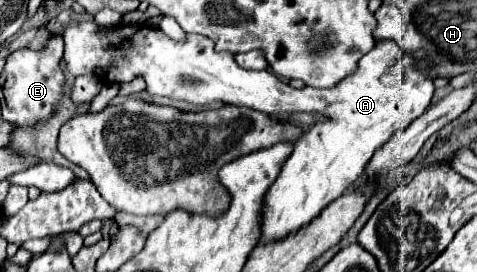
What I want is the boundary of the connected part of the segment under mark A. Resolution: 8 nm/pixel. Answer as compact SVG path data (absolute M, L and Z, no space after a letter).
M81 19L77 23L71 23L63 33L65 39L65 55L63 61L67 65L67 71L75 75L85 75L93 73L105 83L125 83L131 81L137 75L143 75L147 83L147 91L153 95L165 95L171 99L185 99L189 103L199 103L207 105L213 101L221 103L231 103L231 105L241 105L241 107L251 107L261 113L301 113L301 111L319 111L323 113L329 123L319 123L313 129L303 135L301 145L293 147L291 157L281 167L279 177L275 183L267 189L263 197L263 209L261 209L261 237L257 245L287 239L287 235L293 235L299 231L299 227L311 223L331 201L335 201L343 191L347 191L349 185L353 185L359 175L363 173L363 167L369 163L373 153L385 145L391 135L399 129L407 129L431 103L433 97L433 79L427 77L425 71L419 71L415 65L415 53L407 55L401 49L397 49L395 43L385 41L377 43L373 51L361 57L359 69L355 75L343 79L339 85L329 87L329 89L315 89L315 87L303 87L303 89L293 89L291 85L283 83L277 75L271 71L247 71L239 67L233 59L231 53L215 51L213 41L203 37L203 35L189 35L185 41L175 43L169 37L165 37L157 27L147 27L147 25L121 25L111 29L107 35L99 35L99 25L93 19Z

